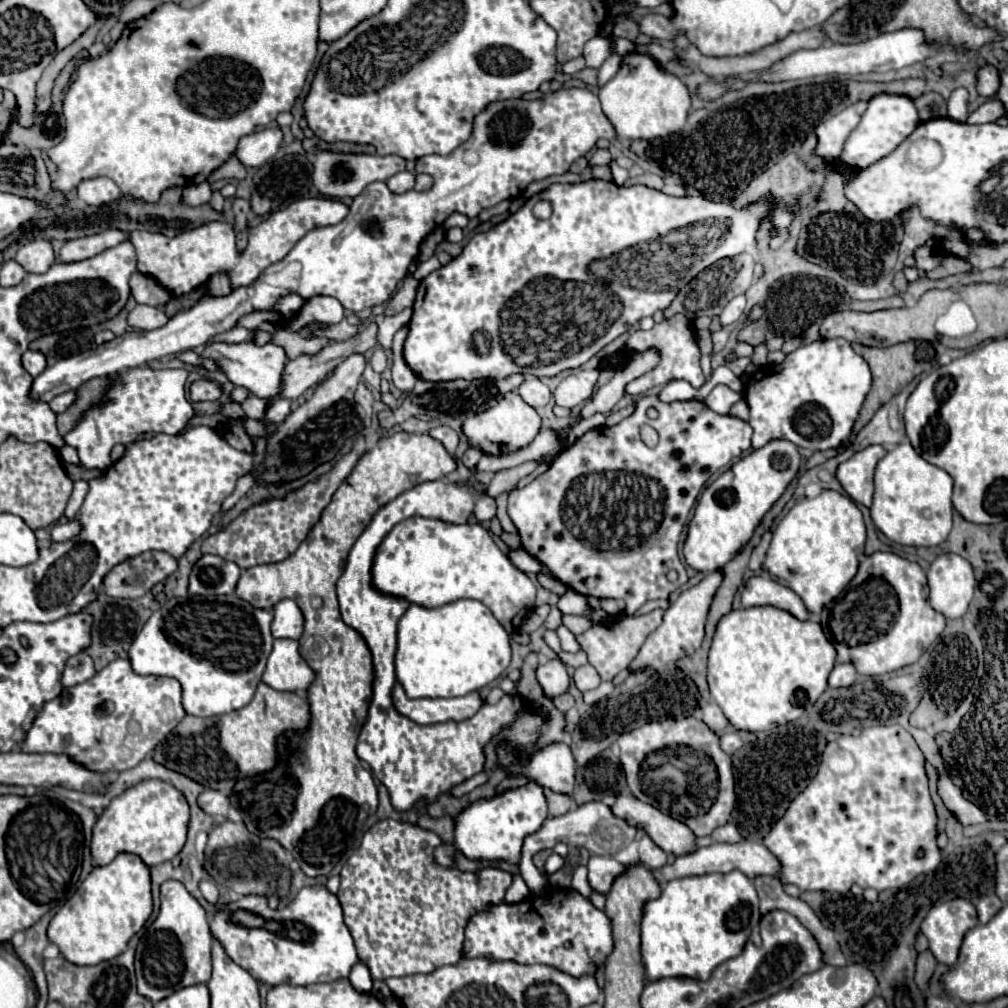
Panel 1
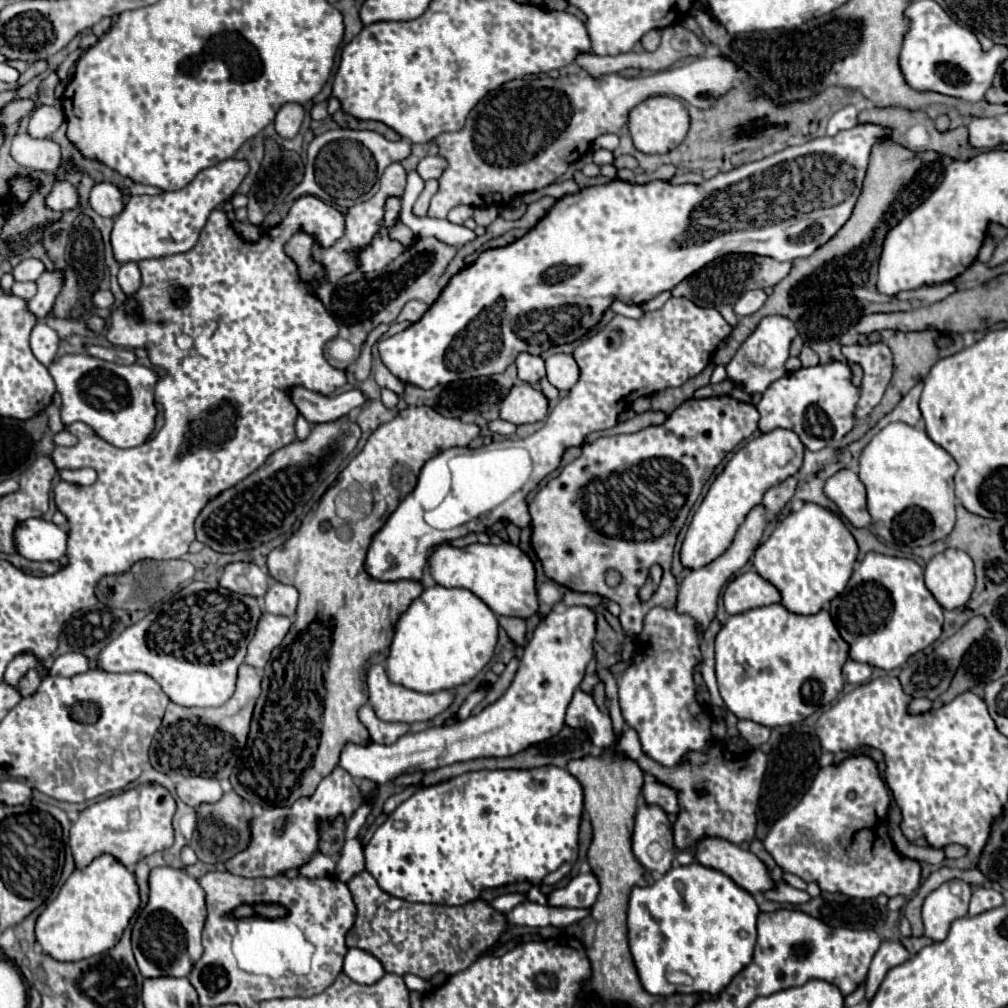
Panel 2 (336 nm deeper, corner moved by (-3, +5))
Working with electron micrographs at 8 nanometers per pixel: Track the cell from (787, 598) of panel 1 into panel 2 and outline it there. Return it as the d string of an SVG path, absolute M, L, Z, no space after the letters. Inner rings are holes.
M747 571L729 581L723 601L725 611L729 615L737 615L755 607L779 603L781 595L769 581L759 577L755 571Z

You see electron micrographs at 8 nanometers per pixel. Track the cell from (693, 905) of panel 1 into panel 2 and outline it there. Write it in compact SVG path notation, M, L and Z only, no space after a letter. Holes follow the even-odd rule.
M699 863L691 865L679 865L671 867L659 881L655 881L649 887L635 887L629 897L629 947L631 955L639 973L639 979L643 983L643 989L651 995L673 995L677 991L681 993L709 993L719 995L729 981L745 967L749 965L753 957L753 947L757 939L757 915L759 907L751 893L737 887L727 875L721 871L703 867ZM669 971L685 971L693 977L693 985L689 987L677 987L667 981Z

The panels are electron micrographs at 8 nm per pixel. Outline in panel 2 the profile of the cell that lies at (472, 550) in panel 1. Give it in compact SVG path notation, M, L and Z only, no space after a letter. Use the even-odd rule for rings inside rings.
M499 543L499 545L467 545L467 547L451 547L451 545L437 545L429 557L429 573L431 577L443 587L461 587L475 593L495 615L509 615L509 617L531 617L537 613L537 589L535 589L535 567L527 553L513 545L513 543Z

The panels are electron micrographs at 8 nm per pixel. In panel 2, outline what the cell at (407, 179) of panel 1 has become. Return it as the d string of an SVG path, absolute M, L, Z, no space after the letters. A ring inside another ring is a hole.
M427 155L427 157L421 159L419 165L417 165L417 171L419 171L419 175L421 175L425 181L427 181L427 179L439 179L445 169L447 169L447 161L445 161L443 157L439 157L439 155L435 155L435 157Z

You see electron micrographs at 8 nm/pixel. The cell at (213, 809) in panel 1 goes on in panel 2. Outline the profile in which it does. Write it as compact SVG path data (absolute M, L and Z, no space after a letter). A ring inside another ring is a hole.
M183 777L175 783L175 789L179 799L191 807L201 803L215 803L223 795L219 781L207 777Z

